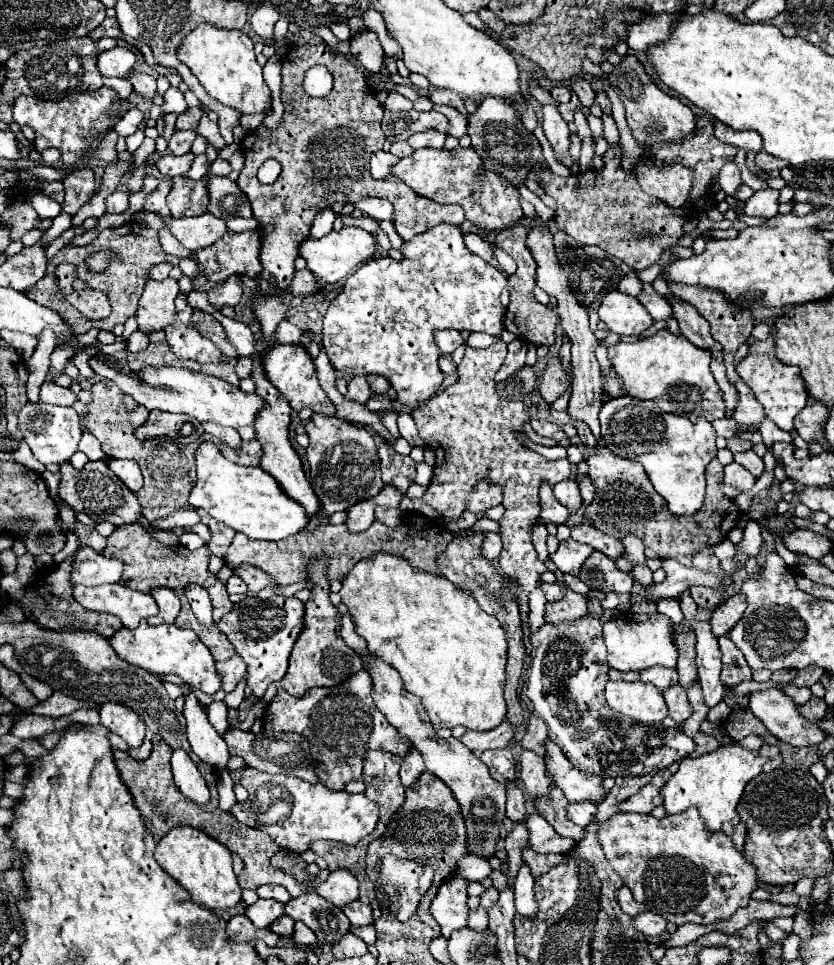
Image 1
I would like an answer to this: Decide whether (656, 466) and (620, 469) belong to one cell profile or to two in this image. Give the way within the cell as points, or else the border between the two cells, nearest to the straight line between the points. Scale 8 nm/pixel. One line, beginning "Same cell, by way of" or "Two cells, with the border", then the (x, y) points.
Two cells, with the border (602, 444), (617, 456), (640, 462), (645, 467), (652, 487), (667, 501), (669, 510), (673, 514), (680, 516)

